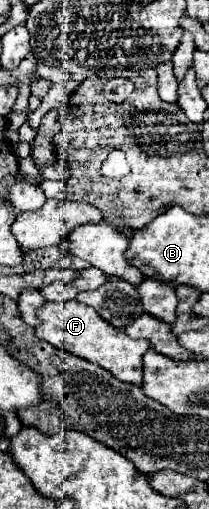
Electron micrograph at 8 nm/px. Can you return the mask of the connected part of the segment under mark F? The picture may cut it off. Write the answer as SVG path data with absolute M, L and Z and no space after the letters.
M48 301L40 311L40 327L36 327L36 335L72 355L88 359L102 369L110 371L116 379L142 385L142 357L148 351L148 341L144 339L130 339L122 329L114 329L108 325L92 307L82 305L78 301Z

